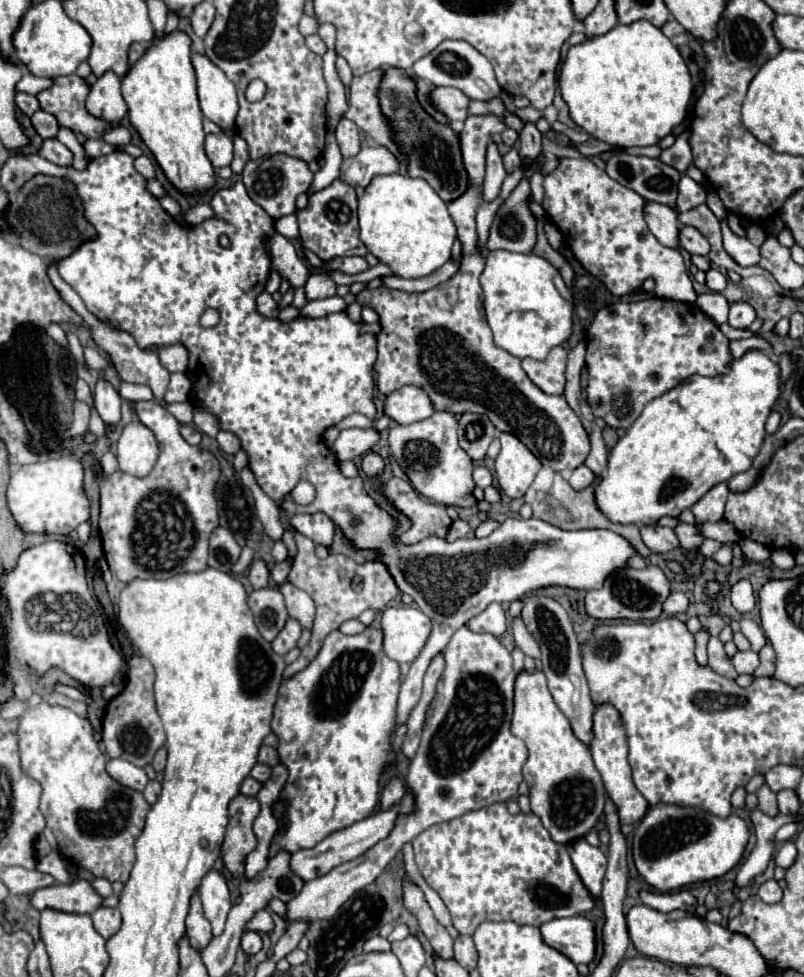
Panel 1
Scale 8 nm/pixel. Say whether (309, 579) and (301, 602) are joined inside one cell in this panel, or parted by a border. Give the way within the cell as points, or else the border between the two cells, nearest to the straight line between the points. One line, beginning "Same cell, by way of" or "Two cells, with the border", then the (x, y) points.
Two cells, with the border (287, 581), (300, 588), (300, 590), (307, 592), (312, 597), (312, 600), (314, 600), (316, 615), (311, 631)

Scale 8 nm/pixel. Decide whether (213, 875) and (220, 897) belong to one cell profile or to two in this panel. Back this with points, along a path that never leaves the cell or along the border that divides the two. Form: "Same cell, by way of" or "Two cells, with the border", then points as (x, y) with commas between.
Same cell, by way of (219, 886)

